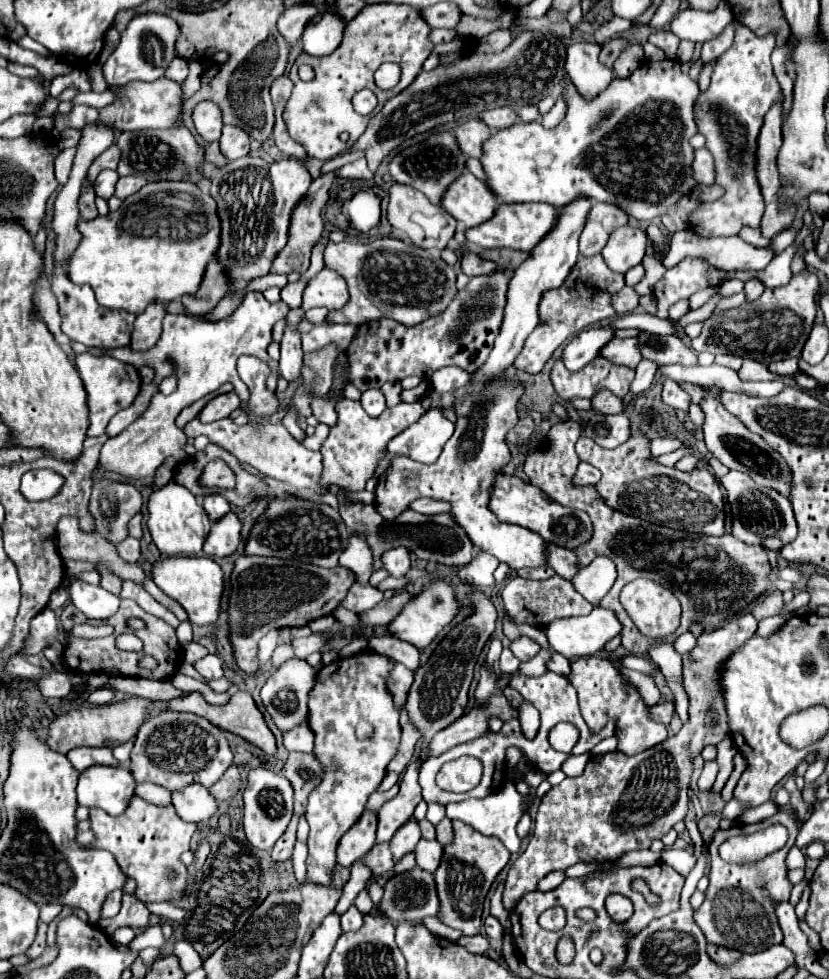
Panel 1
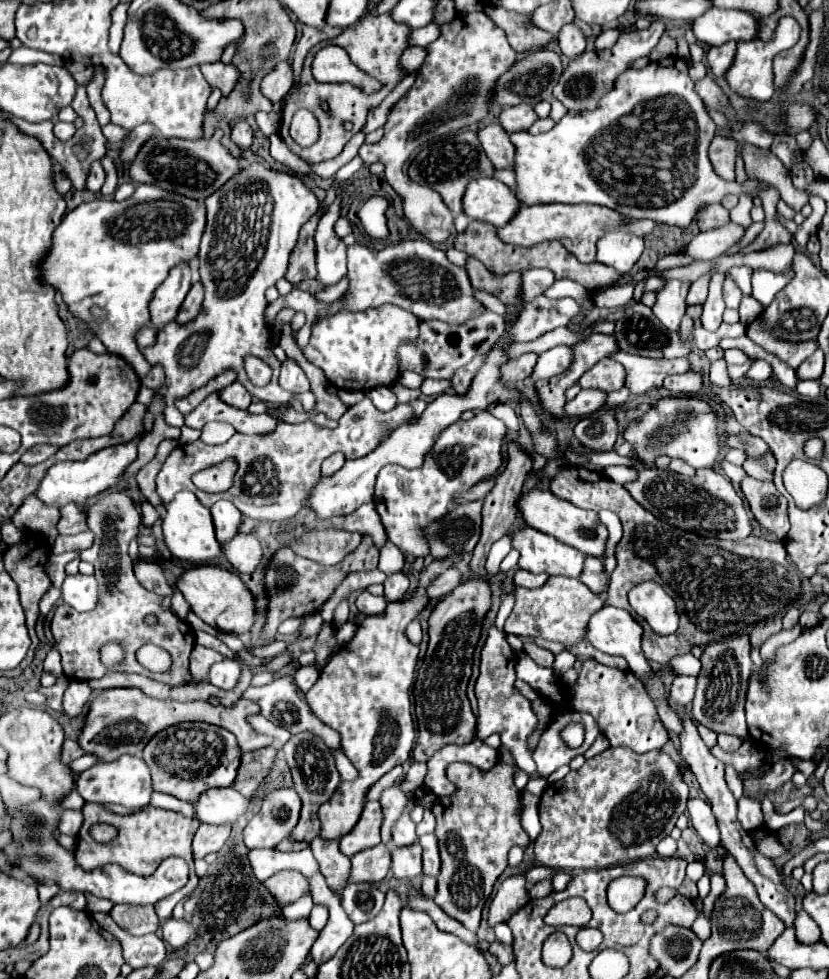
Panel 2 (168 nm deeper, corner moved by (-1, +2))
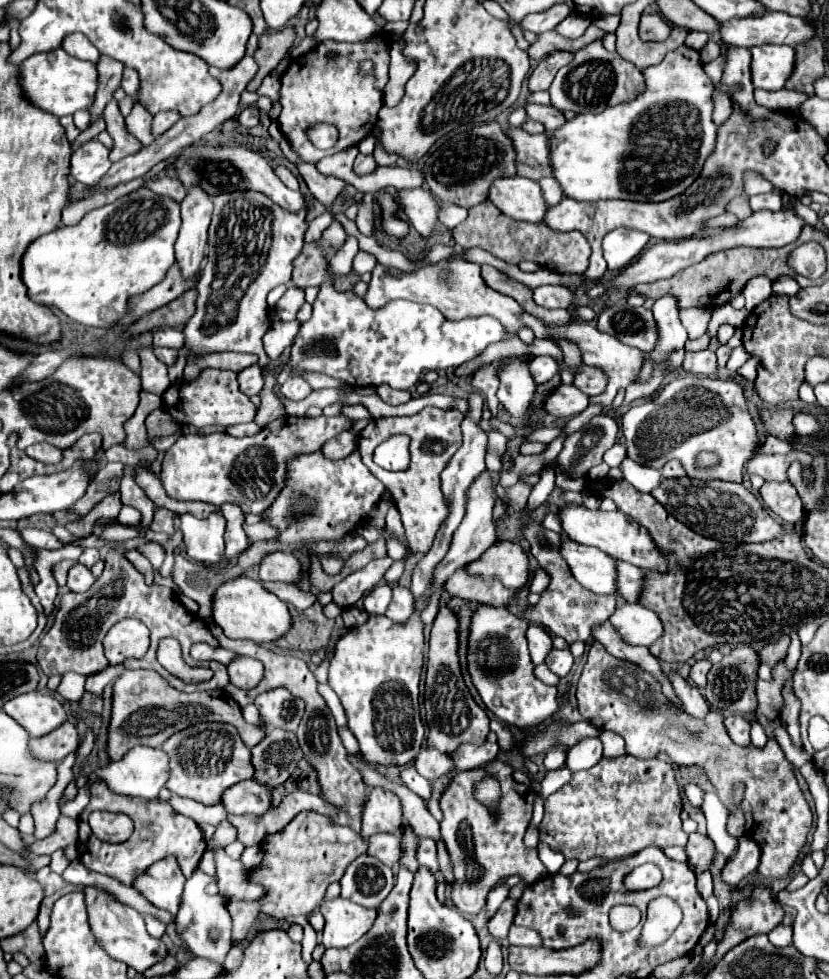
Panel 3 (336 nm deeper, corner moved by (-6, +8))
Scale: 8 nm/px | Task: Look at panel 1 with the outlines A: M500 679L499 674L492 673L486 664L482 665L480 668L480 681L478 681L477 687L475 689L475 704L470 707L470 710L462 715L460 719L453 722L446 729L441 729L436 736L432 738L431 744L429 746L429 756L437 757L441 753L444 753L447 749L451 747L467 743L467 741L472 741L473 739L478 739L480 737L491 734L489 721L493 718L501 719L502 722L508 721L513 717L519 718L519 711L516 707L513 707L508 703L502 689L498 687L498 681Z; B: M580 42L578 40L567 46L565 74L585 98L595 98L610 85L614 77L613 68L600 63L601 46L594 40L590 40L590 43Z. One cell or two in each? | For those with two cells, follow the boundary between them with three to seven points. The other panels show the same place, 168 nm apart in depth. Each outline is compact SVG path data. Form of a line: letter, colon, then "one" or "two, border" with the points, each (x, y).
A: one
B: one

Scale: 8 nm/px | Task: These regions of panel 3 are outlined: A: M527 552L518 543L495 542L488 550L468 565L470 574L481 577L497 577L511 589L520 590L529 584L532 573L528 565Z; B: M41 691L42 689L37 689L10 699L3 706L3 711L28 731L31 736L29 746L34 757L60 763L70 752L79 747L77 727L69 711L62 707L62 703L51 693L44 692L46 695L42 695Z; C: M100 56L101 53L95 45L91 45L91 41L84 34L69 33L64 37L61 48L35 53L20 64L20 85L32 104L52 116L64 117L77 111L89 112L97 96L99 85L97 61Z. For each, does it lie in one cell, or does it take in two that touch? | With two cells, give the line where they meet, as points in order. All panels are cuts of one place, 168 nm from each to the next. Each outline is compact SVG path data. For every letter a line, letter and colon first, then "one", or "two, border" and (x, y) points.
A: one
B: two, border (70, 719), (64, 720), (41, 736), (33, 736), (31, 738)
C: two, border (61, 48), (73, 56), (91, 59), (96, 62)

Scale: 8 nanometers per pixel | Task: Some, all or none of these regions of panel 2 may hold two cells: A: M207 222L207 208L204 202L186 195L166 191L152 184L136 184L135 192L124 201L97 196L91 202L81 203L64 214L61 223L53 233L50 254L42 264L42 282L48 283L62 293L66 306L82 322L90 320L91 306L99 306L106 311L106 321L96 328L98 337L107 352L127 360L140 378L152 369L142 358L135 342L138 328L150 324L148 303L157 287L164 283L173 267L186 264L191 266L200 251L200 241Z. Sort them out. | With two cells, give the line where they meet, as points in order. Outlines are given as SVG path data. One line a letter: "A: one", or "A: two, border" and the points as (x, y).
A: one

